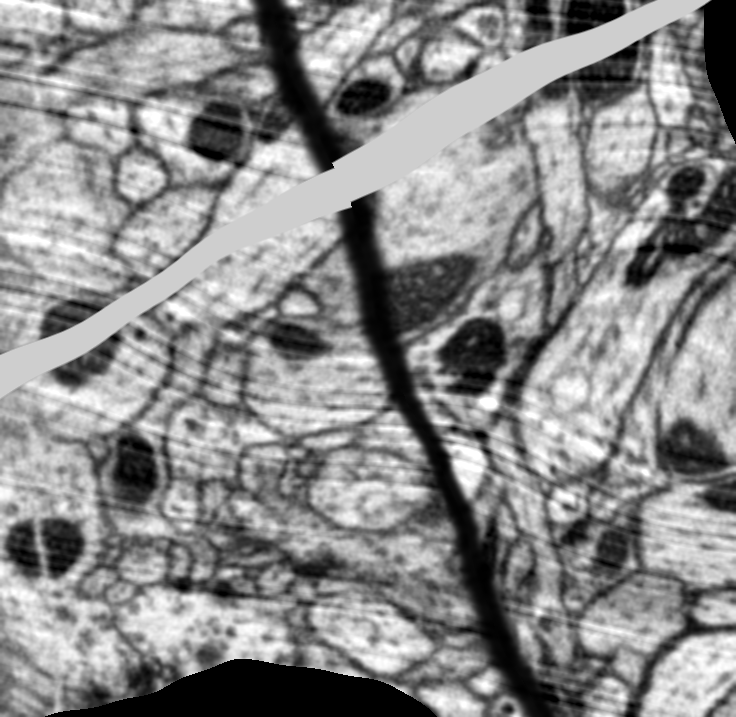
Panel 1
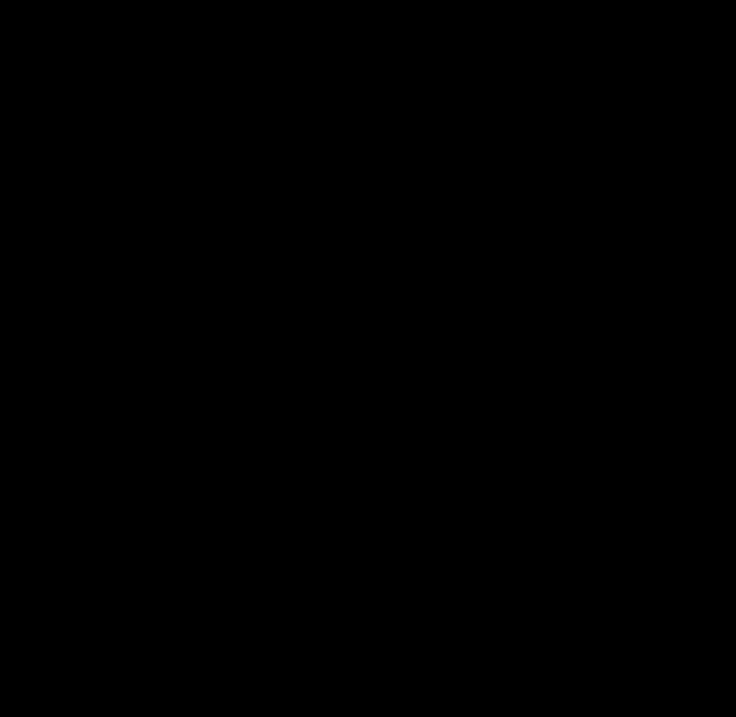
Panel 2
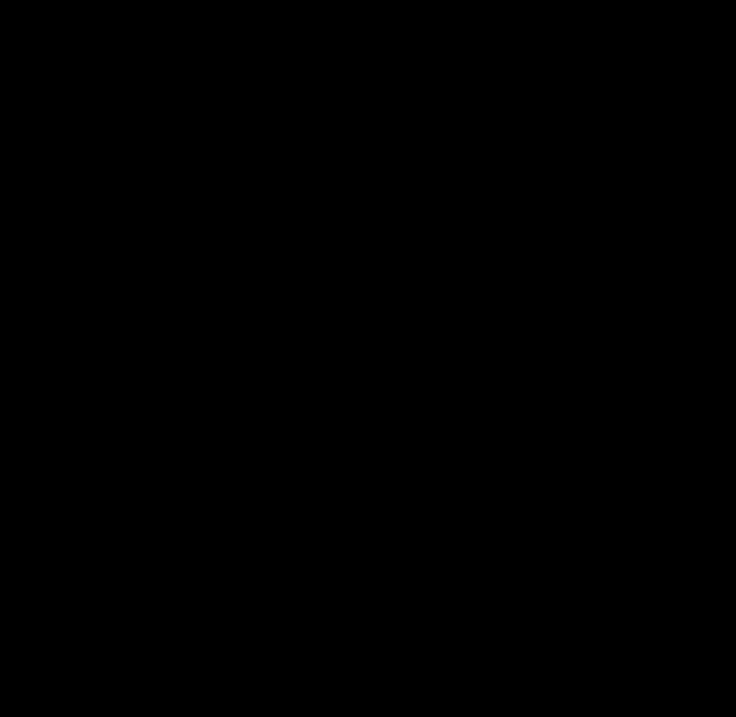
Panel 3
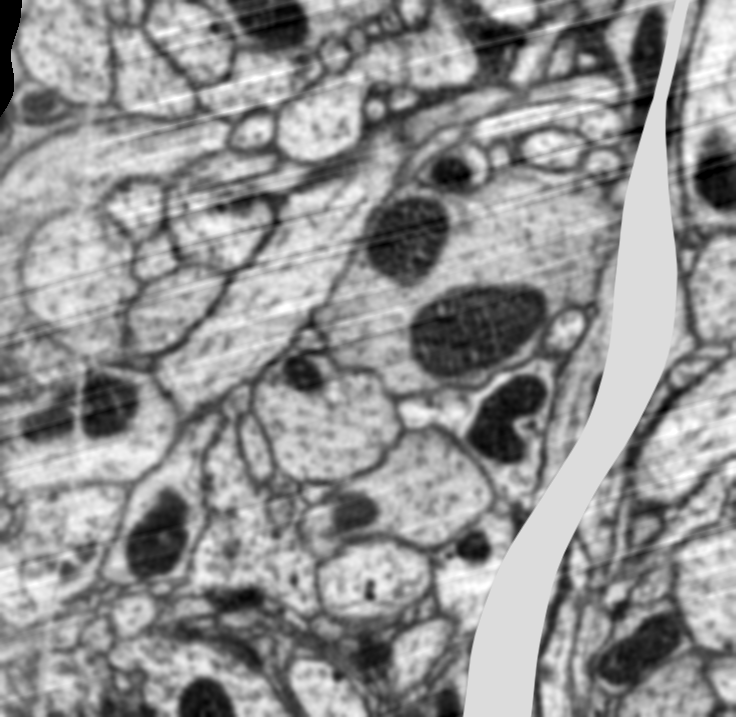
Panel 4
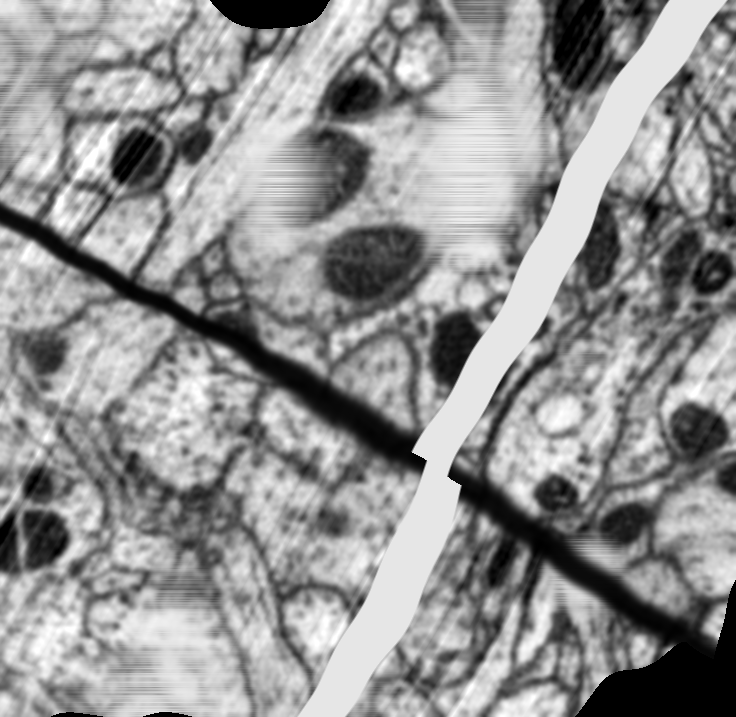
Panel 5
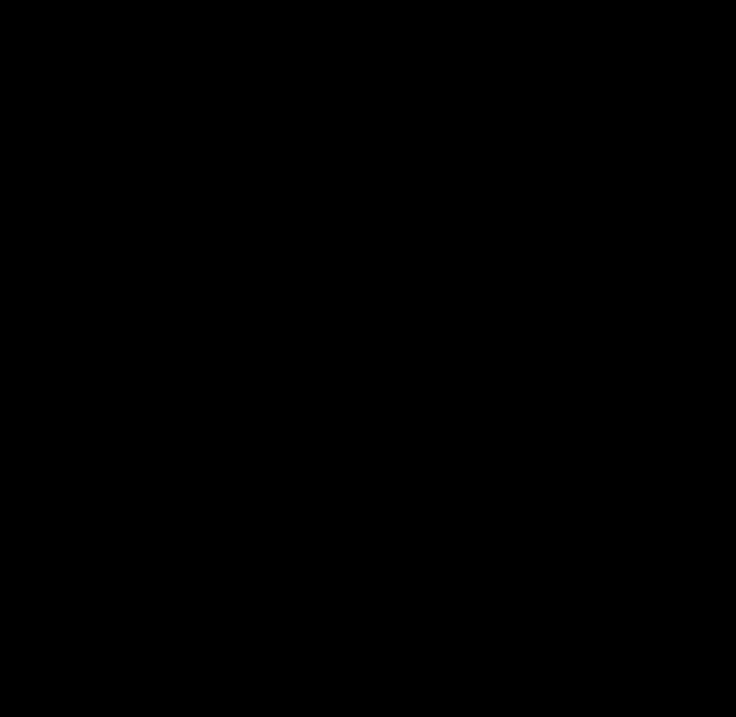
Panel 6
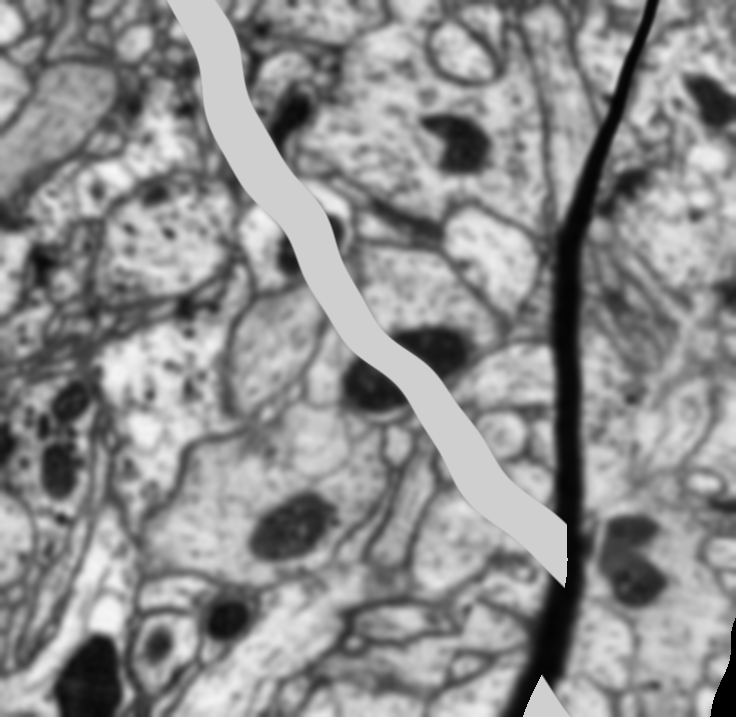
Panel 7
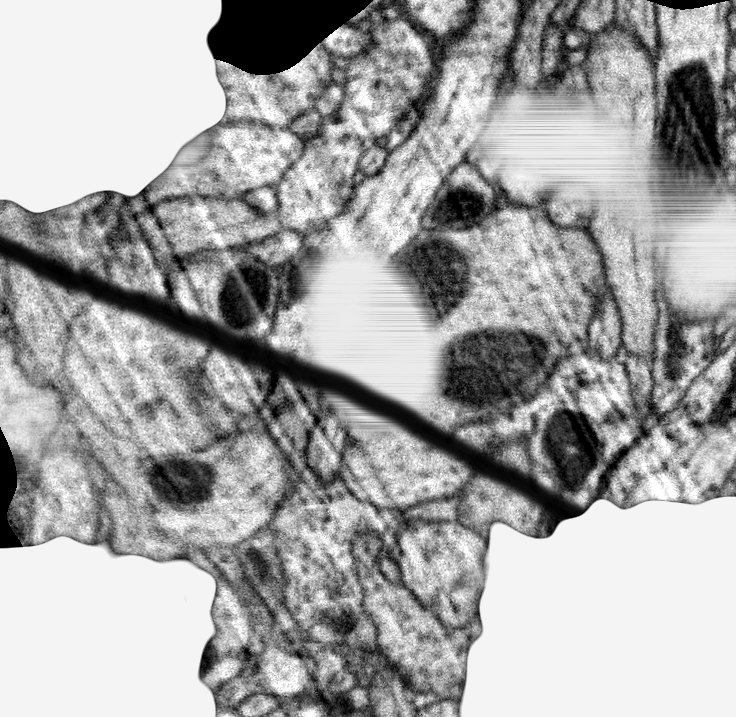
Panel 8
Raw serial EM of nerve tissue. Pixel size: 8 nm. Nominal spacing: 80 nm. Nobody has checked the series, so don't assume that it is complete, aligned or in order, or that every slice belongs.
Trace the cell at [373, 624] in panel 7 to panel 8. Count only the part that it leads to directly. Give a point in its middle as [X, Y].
[276, 251]

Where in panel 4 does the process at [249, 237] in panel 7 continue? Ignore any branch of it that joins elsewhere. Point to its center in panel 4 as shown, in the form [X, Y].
[470, 573]

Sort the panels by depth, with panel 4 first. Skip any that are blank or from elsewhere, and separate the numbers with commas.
4, 1, 8, 5, 7

